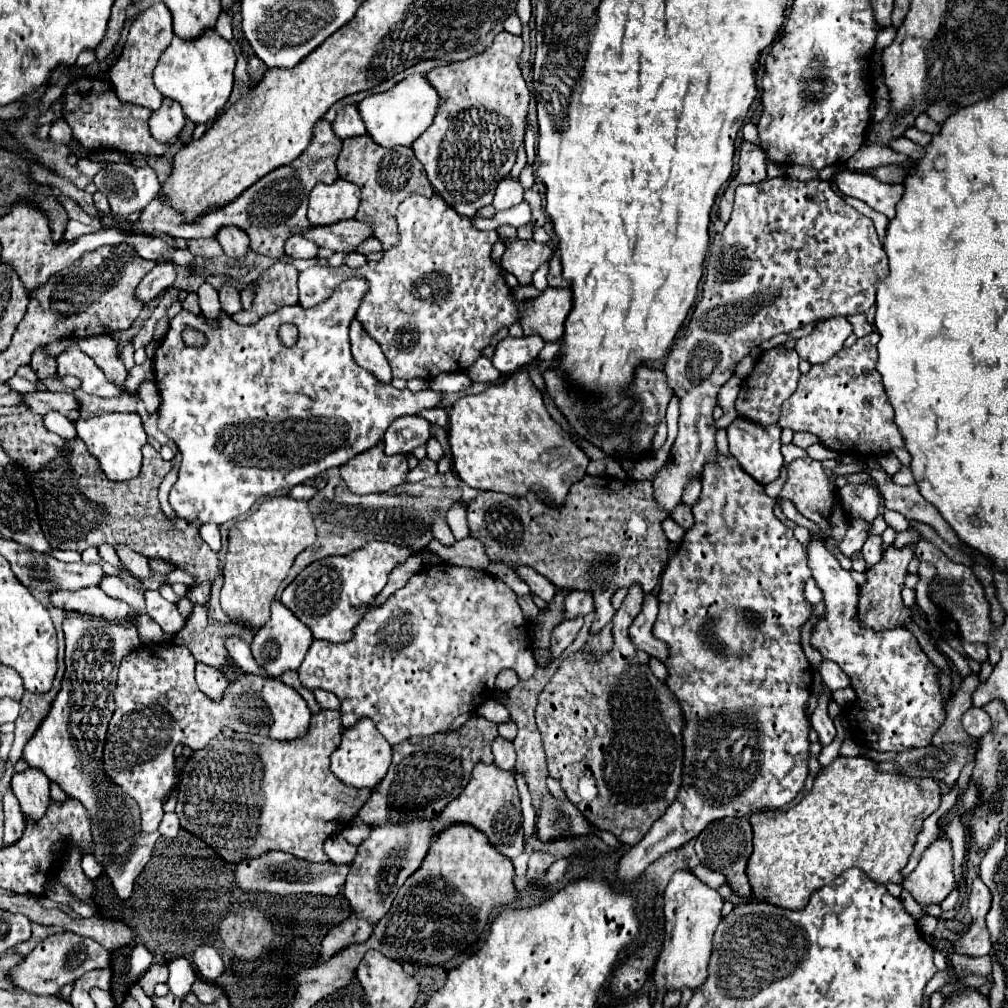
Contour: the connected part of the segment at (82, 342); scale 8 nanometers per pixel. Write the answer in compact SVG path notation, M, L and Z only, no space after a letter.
M91 336L91 338L77 338L77 346L89 354L95 364L103 370L109 382L123 386L127 380L127 370L117 354L117 344L113 342L111 336Z

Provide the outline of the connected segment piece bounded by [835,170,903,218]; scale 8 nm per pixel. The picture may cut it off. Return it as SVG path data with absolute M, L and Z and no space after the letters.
M841 172L835 176L835 184L841 194L853 196L869 204L873 210L887 218L895 216L895 206L901 198L901 184L885 184L867 172Z

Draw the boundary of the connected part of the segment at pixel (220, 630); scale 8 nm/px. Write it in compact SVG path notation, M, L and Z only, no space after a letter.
M207 602L193 606L193 612L187 618L185 626L173 636L173 644L187 646L191 654L203 664L221 670L231 670L233 660L225 648L225 640L229 636L237 636L247 644L251 644L254 632L233 623L209 622L209 602Z

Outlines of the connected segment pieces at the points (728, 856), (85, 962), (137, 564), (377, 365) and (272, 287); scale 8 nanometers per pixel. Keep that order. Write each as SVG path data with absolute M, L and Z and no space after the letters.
M723 818L717 822L711 822L707 826L707 830L703 830L697 836L695 842L695 850L697 850L697 858L711 870L717 870L721 874L727 876L729 886L743 898L747 898L751 894L751 884L747 880L747 860L753 852L753 830L751 830L751 822L749 818Z
M63 932L63 934L53 934L45 938L27 958L23 964L15 966L11 970L11 980L23 988L25 992L31 994L57 994L61 986L75 982L81 978L85 972L95 970L95 968L109 968L111 954L99 946L99 942L93 942L91 938L77 936L73 932Z
M117 546L115 550L117 550L123 566L125 566L127 570L131 570L135 576L141 578L152 575L147 557L137 552L131 552L131 548L127 548L127 546Z
M357 318L349 326L349 338L351 338L351 352L359 366L375 372L375 376L381 382L391 382L391 368L389 362L379 348L379 344L369 336L369 332L363 328L363 324L357 322Z
M287 262L273 264L261 278L255 280L255 298L249 310L235 314L239 322L251 324L263 318L263 314L275 312L279 306L297 304L297 268Z

